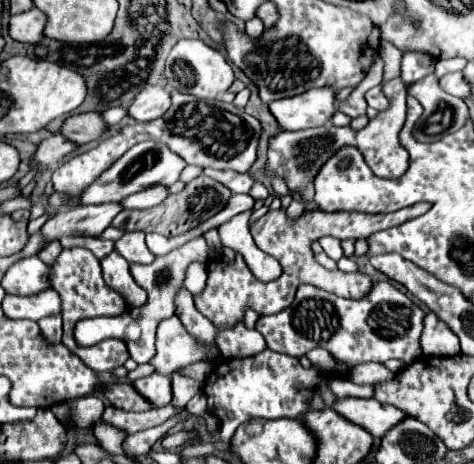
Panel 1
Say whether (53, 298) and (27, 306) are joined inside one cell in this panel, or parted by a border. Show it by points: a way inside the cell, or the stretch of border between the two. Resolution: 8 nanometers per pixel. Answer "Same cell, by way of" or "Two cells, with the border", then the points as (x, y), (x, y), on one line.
Same cell, by way of (40, 308)

